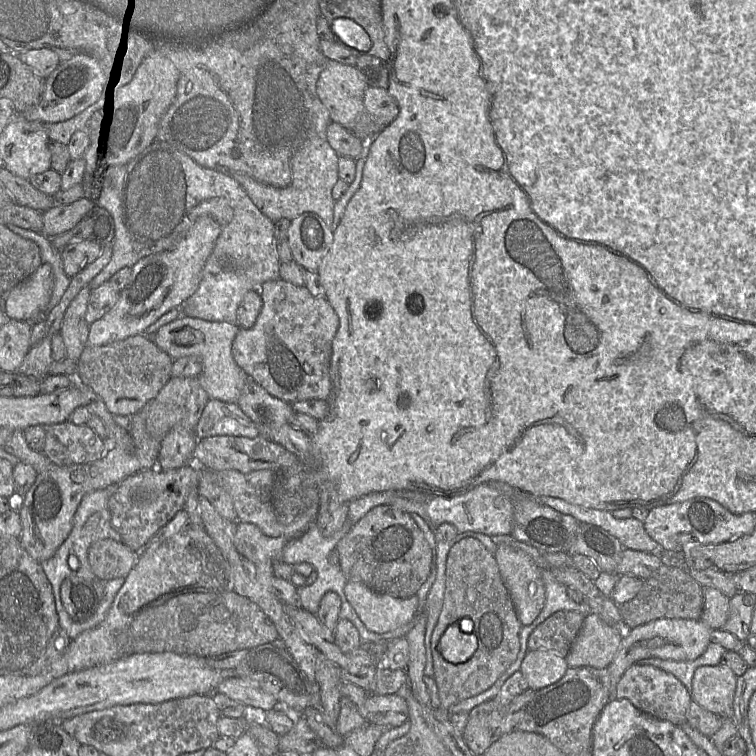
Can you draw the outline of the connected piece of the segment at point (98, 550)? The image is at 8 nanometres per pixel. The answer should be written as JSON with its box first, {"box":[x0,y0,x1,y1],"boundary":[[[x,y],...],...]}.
{"box":[88,539,139,581],"boundary":[[[113,539],[98,540],[88,549],[90,568],[101,581],[125,578],[137,563],[138,557],[139,552]]]}

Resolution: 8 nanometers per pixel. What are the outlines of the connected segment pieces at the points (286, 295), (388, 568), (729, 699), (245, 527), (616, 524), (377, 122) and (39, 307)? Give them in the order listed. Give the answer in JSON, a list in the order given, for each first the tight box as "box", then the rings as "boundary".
[{"box":[232,278,339,404],"boundary":[[[281,278],[263,283],[258,292],[263,303],[254,326],[240,328],[232,343],[236,364],[269,394],[288,404],[308,399],[327,401],[332,387],[332,342],[339,326],[336,312],[326,298],[314,297],[305,286],[295,286]]]},{"box":[335,504,432,599],"boundary":[[[390,504],[372,508],[339,540],[335,549],[339,566],[348,581],[363,583],[372,590],[405,599],[417,594],[431,573],[432,549],[411,514]]]},{"box":[692,665,737,716],"boundary":[[[723,665],[698,667],[692,678],[692,701],[721,716],[730,716],[737,676]]]},{"box":[235,522,288,561],"boundary":[[[236,522],[235,545],[251,561],[281,561],[283,548],[288,543],[284,537],[269,537],[254,524]]]},{"box":[534,496,660,553],"boundary":[[[537,496],[534,499],[562,514],[574,517],[579,523],[602,528],[614,536],[623,549],[652,553],[660,550],[659,544],[645,531],[643,522],[633,517],[616,519],[609,511],[585,508],[550,496]]]},{"box":[351,87,399,142],"boundary":[[[379,87],[366,88],[364,106],[366,111],[354,124],[351,132],[367,142],[395,120],[399,107],[387,89]]]},{"box":[5,263,52,322],"boundary":[[[42,263],[28,279],[5,294],[5,315],[11,320],[33,322],[45,314],[52,289],[52,267]]]}]

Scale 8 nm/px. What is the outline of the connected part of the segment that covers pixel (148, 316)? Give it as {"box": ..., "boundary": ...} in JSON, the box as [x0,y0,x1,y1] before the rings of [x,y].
{"box":[87,216,220,346],"boundary":[[[200,216],[187,229],[182,239],[172,250],[152,254],[140,259],[133,265],[129,282],[120,292],[116,305],[101,319],[89,325],[87,345],[103,346],[124,340],[130,336],[143,335],[145,330],[163,314],[172,309],[179,309],[197,291],[204,265],[214,248],[220,232],[220,225],[212,217]]]}

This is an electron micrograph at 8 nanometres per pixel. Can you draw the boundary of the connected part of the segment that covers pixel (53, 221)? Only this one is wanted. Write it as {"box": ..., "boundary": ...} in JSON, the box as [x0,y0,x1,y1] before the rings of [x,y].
{"box":[41,197,96,239],"boundary":[[[83,197],[71,204],[54,204],[42,213],[41,233],[52,239],[72,229],[84,215],[96,206],[95,202]]]}

